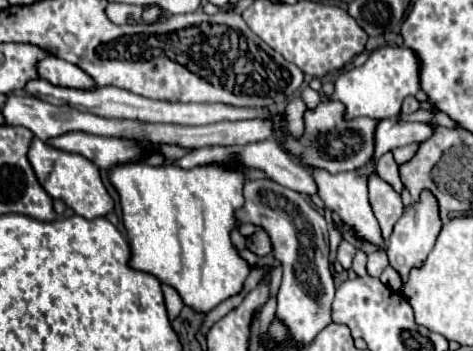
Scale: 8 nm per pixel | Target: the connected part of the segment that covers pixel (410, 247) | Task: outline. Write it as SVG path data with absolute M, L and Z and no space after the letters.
M422 190L418 202L412 202L410 206L404 206L404 214L394 224L392 236L388 238L390 266L400 272L404 282L406 282L406 276L408 276L410 268L414 268L414 266L422 264L422 260L426 260L426 256L434 248L434 242L440 234L440 228L442 228L442 222L440 222L440 214L438 214L438 200L434 198L434 194L430 190Z

